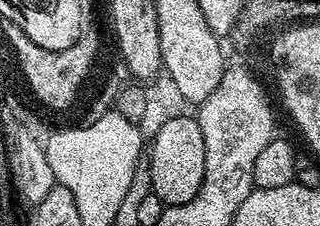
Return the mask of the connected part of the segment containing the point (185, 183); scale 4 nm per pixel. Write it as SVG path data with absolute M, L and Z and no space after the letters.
M181 112L153 136L148 146L150 189L167 206L188 204L200 192L204 180L204 132L200 132L197 117Z

